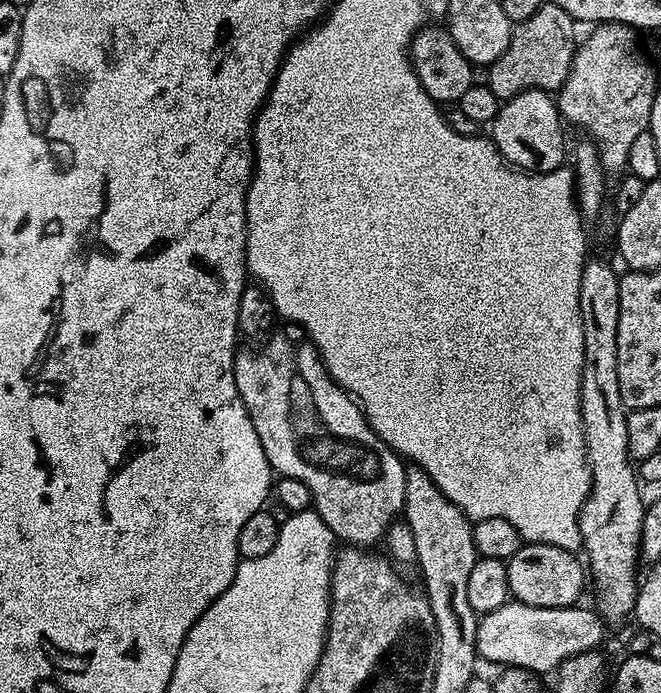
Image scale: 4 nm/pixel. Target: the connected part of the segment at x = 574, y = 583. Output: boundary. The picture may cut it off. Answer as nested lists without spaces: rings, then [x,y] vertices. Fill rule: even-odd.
[[[524,542],[506,563],[508,590],[513,601],[539,608],[570,608],[579,601],[576,599],[584,588],[586,568],[576,552],[567,552],[549,544]]]

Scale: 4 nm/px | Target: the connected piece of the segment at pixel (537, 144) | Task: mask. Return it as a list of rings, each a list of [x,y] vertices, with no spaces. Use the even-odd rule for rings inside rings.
[[[526,90],[501,103],[490,125],[490,139],[513,168],[527,172],[553,172],[564,160],[564,128],[557,101],[542,90]]]

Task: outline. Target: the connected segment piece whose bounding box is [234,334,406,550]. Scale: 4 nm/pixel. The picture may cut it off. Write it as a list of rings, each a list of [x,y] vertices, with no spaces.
[[[276,334],[263,346],[248,350],[252,352],[237,351],[234,382],[254,422],[254,430],[258,430],[273,473],[306,482],[310,486],[312,508],[326,522],[333,537],[345,545],[368,550],[385,539],[388,528],[404,511],[406,464],[374,434],[360,405],[326,371],[316,347],[311,342],[303,343],[295,348],[286,337]]]

